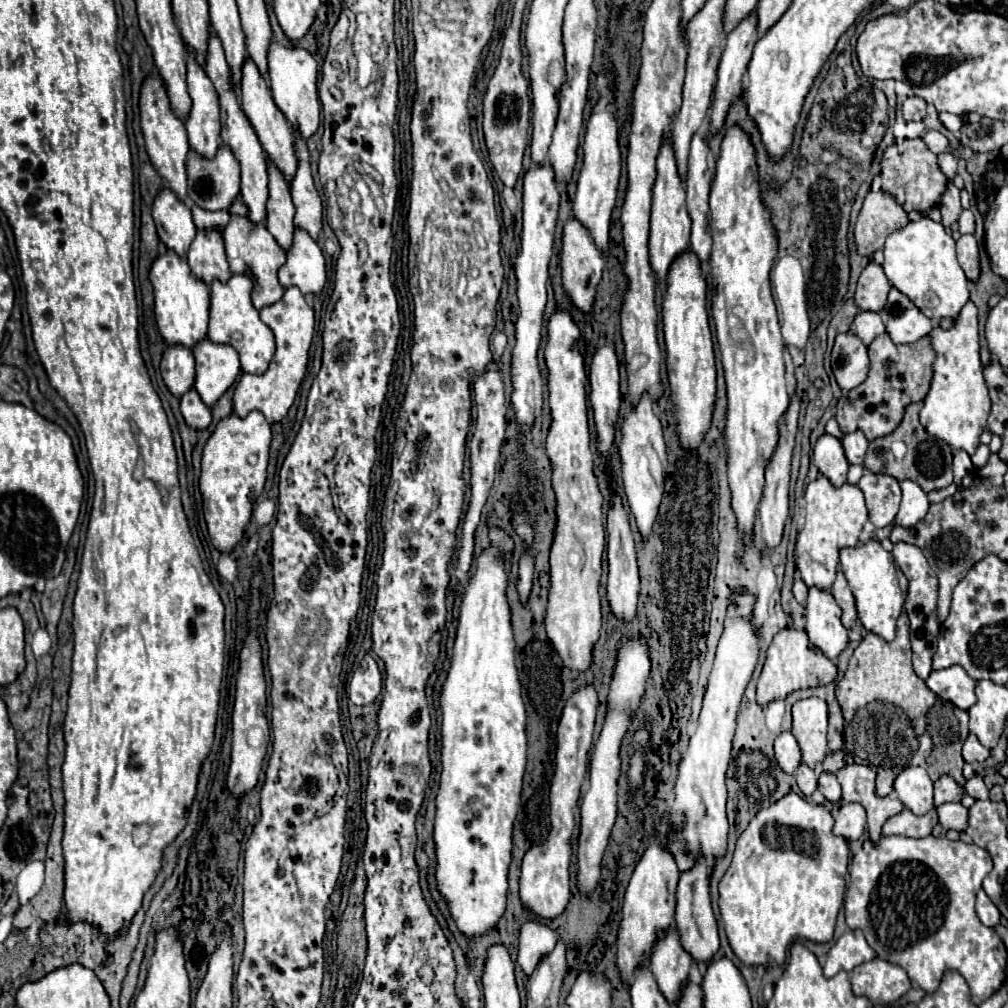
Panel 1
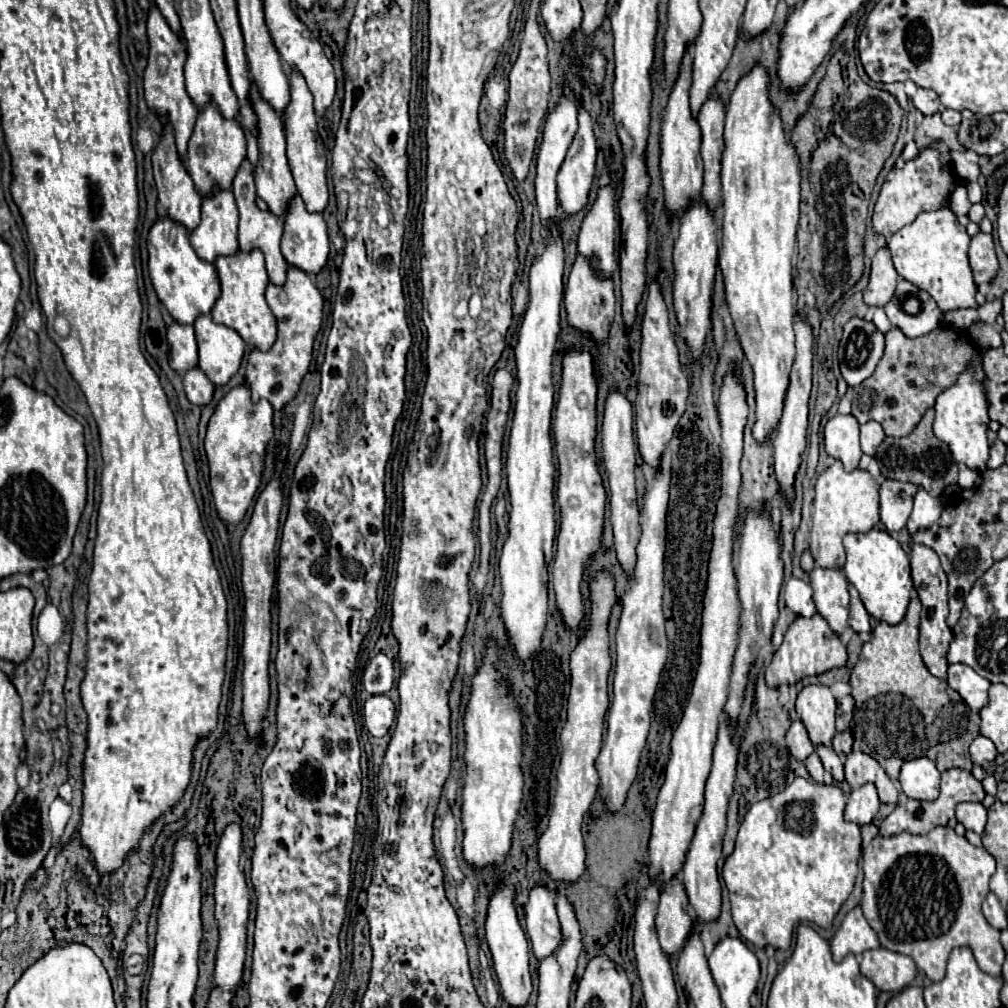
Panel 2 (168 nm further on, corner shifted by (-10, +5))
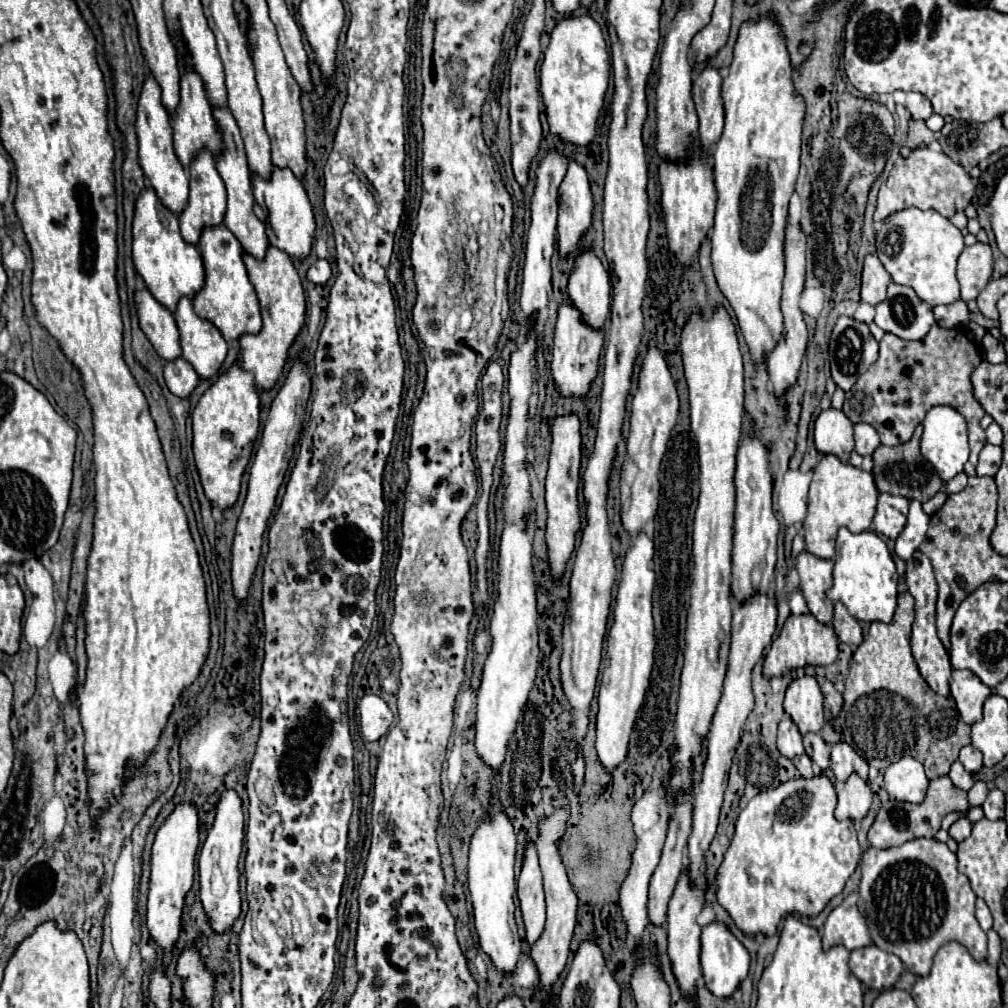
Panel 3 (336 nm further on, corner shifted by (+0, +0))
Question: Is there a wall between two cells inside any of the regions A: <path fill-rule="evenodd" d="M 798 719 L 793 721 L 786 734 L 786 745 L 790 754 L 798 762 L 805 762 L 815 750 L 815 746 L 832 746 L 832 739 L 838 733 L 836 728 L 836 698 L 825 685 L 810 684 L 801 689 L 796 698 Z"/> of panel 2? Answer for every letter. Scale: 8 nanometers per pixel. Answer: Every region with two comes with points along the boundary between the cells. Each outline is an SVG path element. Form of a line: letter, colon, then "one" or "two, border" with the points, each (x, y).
A: two, border (798, 716), (806, 729), (810, 742), (814, 746)

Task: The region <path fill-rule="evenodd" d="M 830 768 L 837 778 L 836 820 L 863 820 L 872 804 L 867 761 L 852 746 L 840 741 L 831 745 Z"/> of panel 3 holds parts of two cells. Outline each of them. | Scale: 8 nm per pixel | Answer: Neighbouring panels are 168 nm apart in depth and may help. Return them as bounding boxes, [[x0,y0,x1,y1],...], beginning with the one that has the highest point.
[[830,741,870,783],[834,773,872,823]]

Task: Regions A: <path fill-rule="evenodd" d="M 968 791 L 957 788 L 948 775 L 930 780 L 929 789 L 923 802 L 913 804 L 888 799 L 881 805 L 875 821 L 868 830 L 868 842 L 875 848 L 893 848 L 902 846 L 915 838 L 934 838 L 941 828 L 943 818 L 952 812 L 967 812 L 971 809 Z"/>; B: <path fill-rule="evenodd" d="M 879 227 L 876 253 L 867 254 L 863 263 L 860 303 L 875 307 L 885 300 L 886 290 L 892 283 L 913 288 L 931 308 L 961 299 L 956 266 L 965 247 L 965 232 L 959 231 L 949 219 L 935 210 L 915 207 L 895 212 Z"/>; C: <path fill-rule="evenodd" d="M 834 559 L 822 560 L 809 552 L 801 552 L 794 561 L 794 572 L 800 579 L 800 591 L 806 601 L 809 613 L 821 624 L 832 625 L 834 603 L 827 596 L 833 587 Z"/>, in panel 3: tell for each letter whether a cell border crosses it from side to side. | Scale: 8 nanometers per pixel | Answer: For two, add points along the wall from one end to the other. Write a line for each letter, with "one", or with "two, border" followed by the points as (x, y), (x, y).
A: one
B: two, border (876, 252), (878, 260), (889, 274), (892, 282)
C: one

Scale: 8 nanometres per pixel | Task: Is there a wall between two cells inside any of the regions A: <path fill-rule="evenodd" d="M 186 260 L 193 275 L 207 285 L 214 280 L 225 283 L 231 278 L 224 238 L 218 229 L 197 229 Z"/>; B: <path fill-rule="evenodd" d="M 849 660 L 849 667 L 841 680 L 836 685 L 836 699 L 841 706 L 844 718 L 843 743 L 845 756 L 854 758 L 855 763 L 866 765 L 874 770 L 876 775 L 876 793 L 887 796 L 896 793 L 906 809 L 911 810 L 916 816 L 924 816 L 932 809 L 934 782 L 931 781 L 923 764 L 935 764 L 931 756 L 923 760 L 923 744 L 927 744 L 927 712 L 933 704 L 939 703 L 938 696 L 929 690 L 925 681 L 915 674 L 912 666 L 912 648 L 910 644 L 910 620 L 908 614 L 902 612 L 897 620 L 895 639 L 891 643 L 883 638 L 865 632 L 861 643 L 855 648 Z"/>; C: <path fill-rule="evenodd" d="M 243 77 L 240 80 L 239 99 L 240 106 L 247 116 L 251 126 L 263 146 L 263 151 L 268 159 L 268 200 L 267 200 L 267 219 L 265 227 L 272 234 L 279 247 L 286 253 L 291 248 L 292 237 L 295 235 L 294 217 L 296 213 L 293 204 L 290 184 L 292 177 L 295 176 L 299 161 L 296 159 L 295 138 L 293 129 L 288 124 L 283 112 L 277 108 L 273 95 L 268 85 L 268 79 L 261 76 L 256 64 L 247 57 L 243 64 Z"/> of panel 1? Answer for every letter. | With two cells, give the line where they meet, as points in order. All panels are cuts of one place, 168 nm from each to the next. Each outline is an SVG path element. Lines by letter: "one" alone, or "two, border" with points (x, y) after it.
A: one
B: two, border (920, 766), (906, 767), (892, 783), (894, 792)
C: two, border (268, 161), (272, 163), (289, 184)

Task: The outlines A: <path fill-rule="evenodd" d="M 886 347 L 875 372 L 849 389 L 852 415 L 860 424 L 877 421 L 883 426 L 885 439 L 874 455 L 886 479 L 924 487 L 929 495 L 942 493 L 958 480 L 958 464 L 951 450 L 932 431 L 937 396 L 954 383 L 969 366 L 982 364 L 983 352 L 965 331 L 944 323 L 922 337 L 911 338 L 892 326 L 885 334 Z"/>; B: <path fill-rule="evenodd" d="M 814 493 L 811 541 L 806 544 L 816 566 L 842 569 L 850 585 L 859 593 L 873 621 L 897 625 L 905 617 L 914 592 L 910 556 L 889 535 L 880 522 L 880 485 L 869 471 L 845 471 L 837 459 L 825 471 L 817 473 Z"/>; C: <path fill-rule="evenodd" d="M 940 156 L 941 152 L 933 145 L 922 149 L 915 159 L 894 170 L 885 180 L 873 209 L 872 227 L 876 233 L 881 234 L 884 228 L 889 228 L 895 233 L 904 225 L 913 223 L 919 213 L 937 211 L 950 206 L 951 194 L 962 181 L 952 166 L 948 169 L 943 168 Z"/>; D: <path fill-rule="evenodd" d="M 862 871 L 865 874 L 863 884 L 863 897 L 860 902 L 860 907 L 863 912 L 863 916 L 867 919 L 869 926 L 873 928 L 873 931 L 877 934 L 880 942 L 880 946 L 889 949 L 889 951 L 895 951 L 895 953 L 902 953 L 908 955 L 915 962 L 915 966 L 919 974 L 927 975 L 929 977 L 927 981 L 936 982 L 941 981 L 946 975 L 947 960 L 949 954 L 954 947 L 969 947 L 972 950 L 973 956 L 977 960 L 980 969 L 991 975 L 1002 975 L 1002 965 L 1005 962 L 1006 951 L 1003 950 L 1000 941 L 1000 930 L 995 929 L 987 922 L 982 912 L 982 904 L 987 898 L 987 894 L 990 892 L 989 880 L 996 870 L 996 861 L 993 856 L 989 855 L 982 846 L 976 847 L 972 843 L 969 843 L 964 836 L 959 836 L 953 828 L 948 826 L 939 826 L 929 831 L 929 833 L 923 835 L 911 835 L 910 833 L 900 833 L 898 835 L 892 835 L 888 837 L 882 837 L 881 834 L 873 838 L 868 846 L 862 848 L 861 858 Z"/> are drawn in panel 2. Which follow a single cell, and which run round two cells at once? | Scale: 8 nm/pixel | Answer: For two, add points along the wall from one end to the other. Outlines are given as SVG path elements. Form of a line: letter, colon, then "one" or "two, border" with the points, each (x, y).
A: two, border (933, 408), (930, 407), (922, 415), (914, 429), (908, 434), (902, 437), (886, 436)
B: two, border (878, 526), (864, 532), (849, 532), (842, 539), (845, 549), (842, 568)
C: one
D: one

